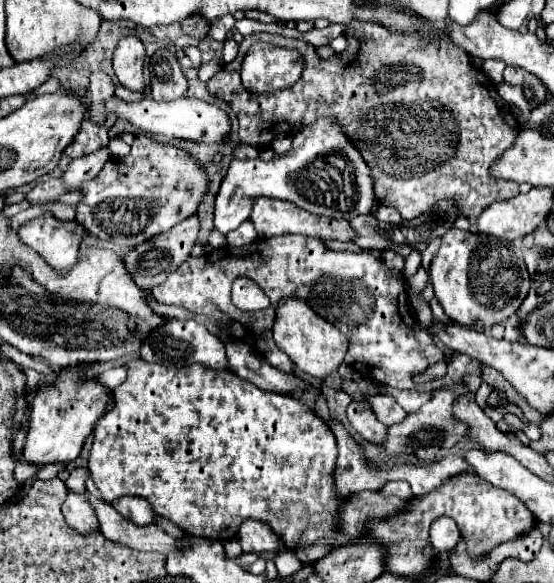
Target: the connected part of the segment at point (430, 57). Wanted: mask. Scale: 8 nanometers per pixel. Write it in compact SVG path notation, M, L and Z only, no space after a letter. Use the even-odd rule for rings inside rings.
M359 19L347 23L343 37L347 39L347 49L331 59L321 59L311 43L275 35L275 45L299 49L307 59L301 83L291 91L283 91L277 95L257 95L245 91L239 77L245 49L239 47L239 55L235 57L235 61L223 65L223 69L207 81L209 95L225 101L239 121L237 143L265 149L271 145L271 137L279 133L297 135L315 119L333 119L343 127L343 133L351 139L351 143L359 147L359 153L369 165L371 179L375 181L377 201L395 207L407 221L429 215L431 207L439 199L459 199L459 211L463 211L463 217L475 221L493 201L503 201L519 195L517 183L495 179L489 175L489 167L493 165L493 161L513 145L519 123L513 115L511 105L499 97L495 83L483 71L475 67L471 69L469 55L461 47L455 47L443 33L431 35L431 39L395 35L379 23L367 23Z

